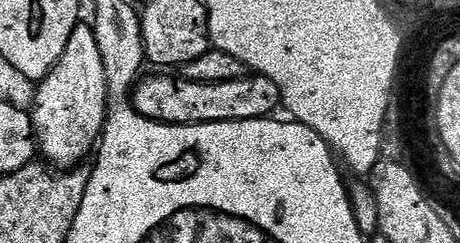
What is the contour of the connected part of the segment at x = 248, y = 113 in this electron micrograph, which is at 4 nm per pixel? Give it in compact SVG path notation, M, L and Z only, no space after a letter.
M247 75L231 83L205 85L202 81L187 81L173 77L149 77L132 91L133 107L142 118L166 125L200 125L206 121L246 121L269 117L281 105L281 92L271 79Z

